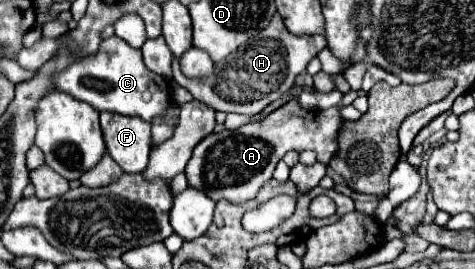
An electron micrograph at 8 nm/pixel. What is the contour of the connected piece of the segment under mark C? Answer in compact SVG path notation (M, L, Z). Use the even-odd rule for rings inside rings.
M110 37L100 43L98 53L84 57L72 63L68 69L52 75L54 87L70 93L74 99L86 101L98 111L122 113L122 115L138 115L144 121L166 111L170 103L170 91L164 77L152 73L142 59L140 49L132 49L120 37Z

